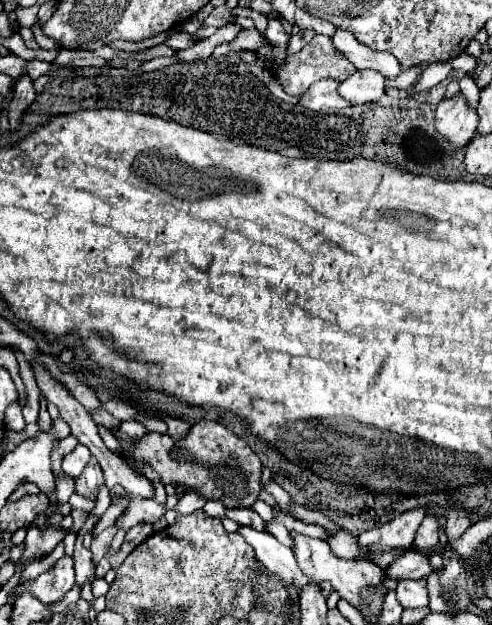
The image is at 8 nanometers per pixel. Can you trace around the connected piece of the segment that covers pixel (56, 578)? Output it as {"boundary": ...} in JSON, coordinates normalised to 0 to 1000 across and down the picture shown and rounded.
{"boundary":[[[128,890],[104,912],[87,915],[71,931],[51,931],[35,947],[67,944],[75,957],[83,957],[87,966],[108,966],[120,957],[132,954],[152,938],[152,912],[148,912],[148,893]]]}

